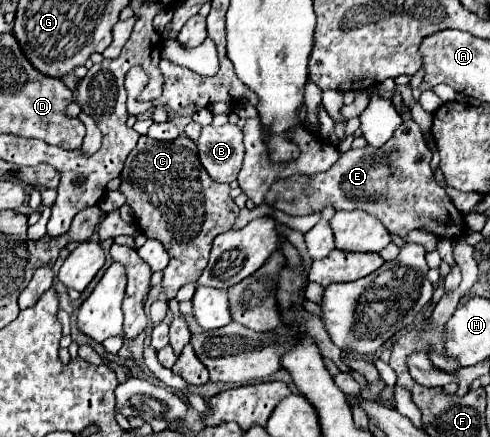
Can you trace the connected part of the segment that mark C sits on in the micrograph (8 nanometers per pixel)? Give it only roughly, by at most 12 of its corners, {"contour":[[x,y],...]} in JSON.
{"contour":[[140,137],[120,191],[170,255],[168,299],[198,281],[240,211],[196,143]]}

